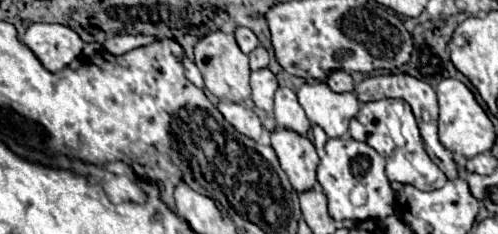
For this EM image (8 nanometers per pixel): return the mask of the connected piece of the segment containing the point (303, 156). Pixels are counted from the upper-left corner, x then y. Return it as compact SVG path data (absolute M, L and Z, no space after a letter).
M277 128L275 132L271 132L271 146L279 156L283 172L289 176L289 182L297 192L315 188L315 170L319 164L319 156L309 138L291 130Z

